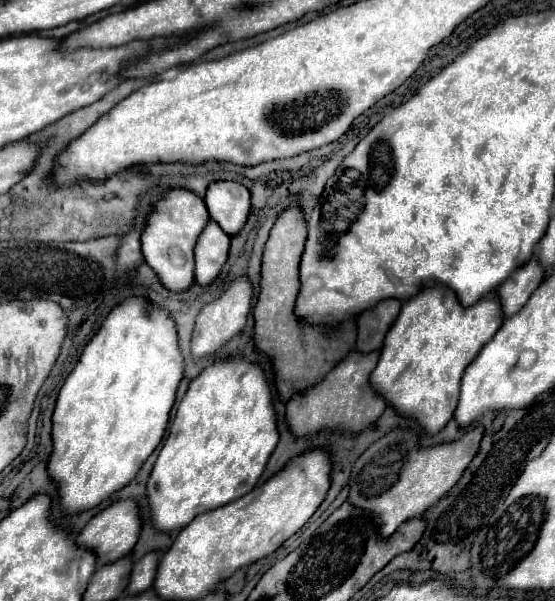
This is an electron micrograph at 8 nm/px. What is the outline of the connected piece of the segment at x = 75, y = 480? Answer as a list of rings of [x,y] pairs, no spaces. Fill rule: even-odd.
[[[138,297],[126,299],[114,307],[62,385],[52,415],[52,453],[48,459],[48,477],[58,487],[60,509],[64,515],[98,507],[138,475],[142,463],[162,441],[180,379],[182,355],[178,351],[176,325],[168,311]]]

